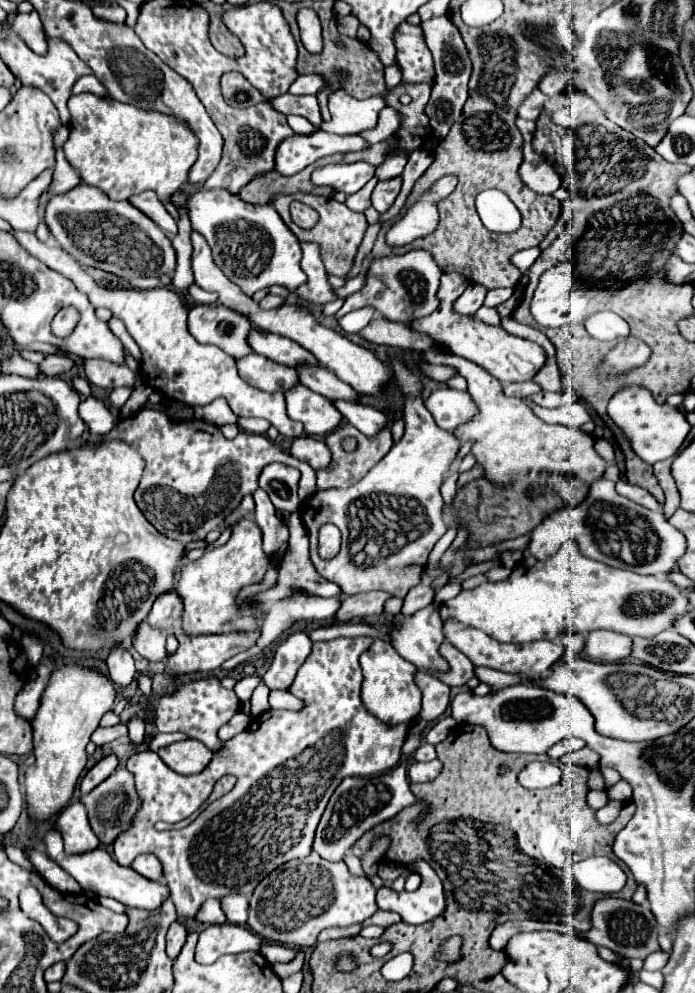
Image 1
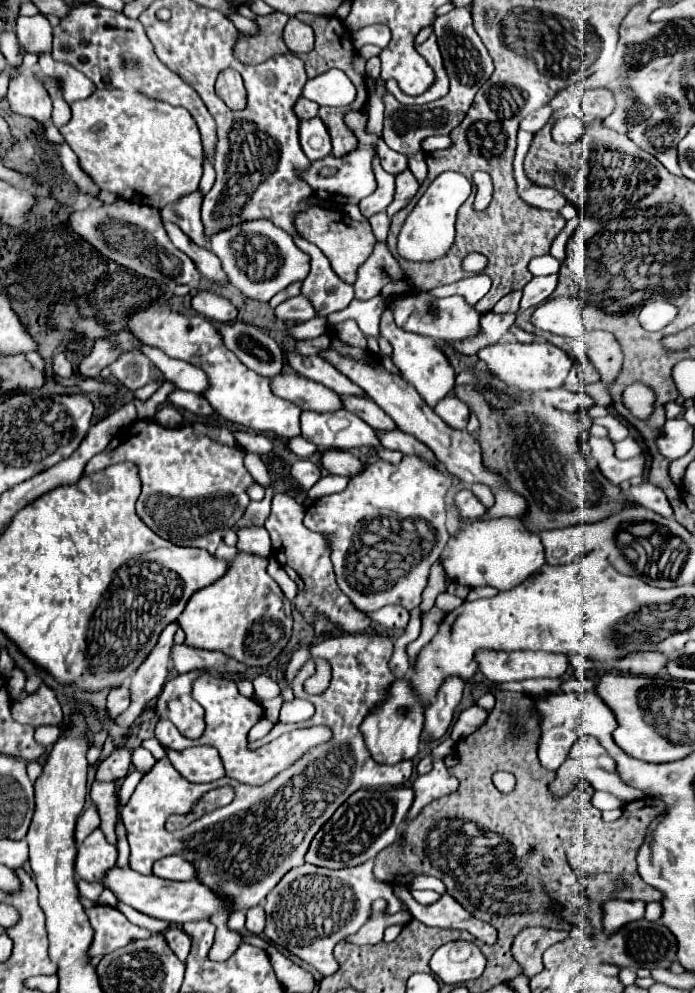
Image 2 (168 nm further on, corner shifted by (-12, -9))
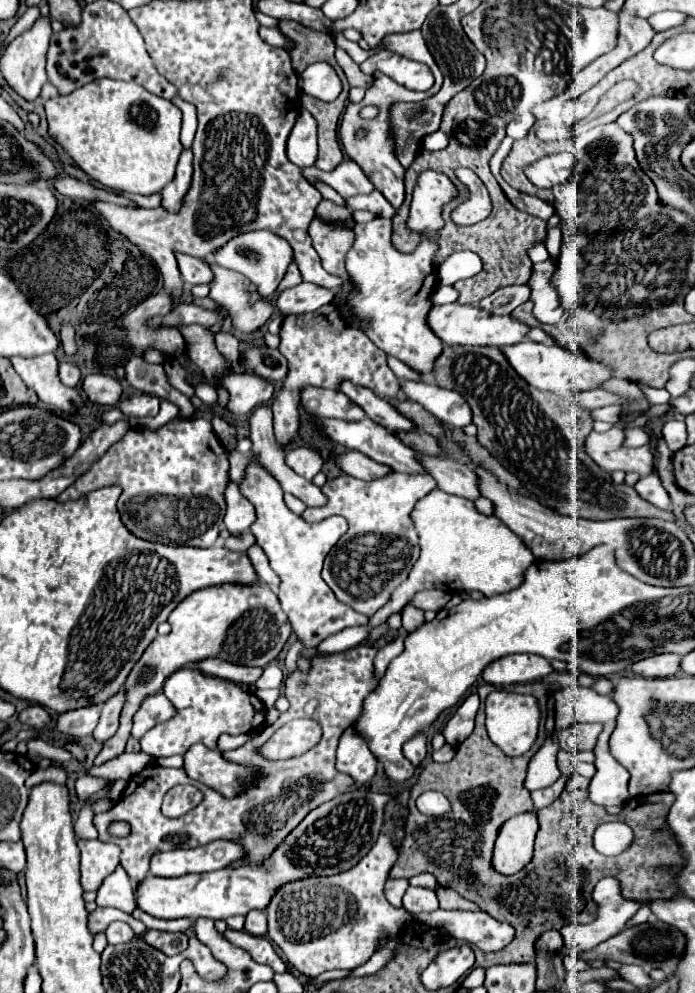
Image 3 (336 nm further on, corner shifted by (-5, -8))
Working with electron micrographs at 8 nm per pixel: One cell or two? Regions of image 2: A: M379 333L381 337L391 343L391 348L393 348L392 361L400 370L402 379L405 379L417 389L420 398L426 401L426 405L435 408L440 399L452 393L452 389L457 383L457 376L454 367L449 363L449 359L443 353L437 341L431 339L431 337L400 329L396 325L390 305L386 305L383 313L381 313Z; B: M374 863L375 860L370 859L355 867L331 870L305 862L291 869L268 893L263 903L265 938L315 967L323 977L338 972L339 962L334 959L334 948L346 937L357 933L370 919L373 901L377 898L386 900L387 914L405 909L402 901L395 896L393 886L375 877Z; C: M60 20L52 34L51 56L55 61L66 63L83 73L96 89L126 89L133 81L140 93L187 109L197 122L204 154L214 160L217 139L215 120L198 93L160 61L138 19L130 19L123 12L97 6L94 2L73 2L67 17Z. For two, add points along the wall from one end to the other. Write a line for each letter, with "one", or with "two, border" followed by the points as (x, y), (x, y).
A: one
B: one
C: one

